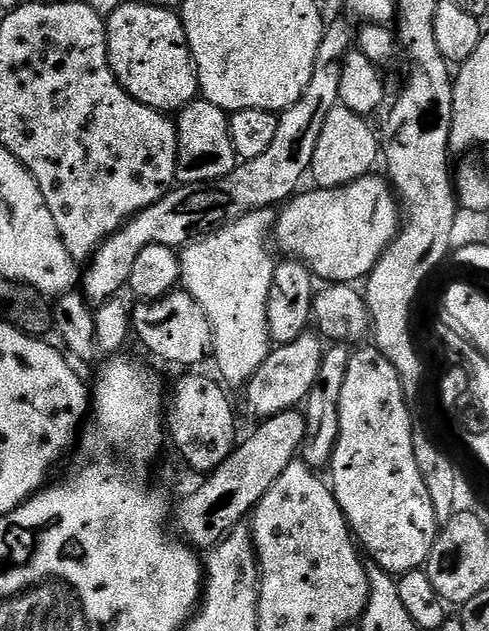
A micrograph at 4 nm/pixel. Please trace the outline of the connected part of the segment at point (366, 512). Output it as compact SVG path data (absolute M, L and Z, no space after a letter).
M355 349L350 356L348 376L344 376L344 389L340 392L340 432L328 478L350 532L365 557L382 570L401 576L425 567L432 544L438 539L440 523L432 508L432 496L428 496L428 488L424 488L424 476L420 476L420 468L416 468L415 423L410 422L408 399L402 391L400 376L380 351L369 349Z

